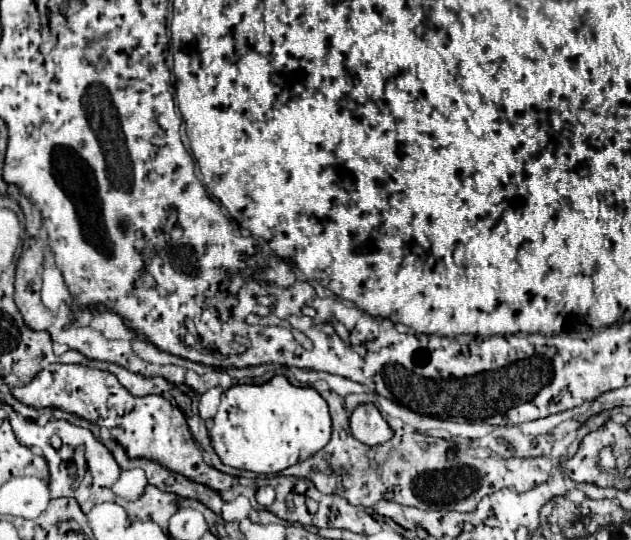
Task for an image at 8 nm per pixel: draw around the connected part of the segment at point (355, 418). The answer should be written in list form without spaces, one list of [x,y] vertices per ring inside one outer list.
[[[372,403],[356,407],[356,411],[350,417],[350,427],[352,427],[352,435],[370,447],[382,445],[390,441],[394,435],[386,419],[380,415],[380,411]]]

